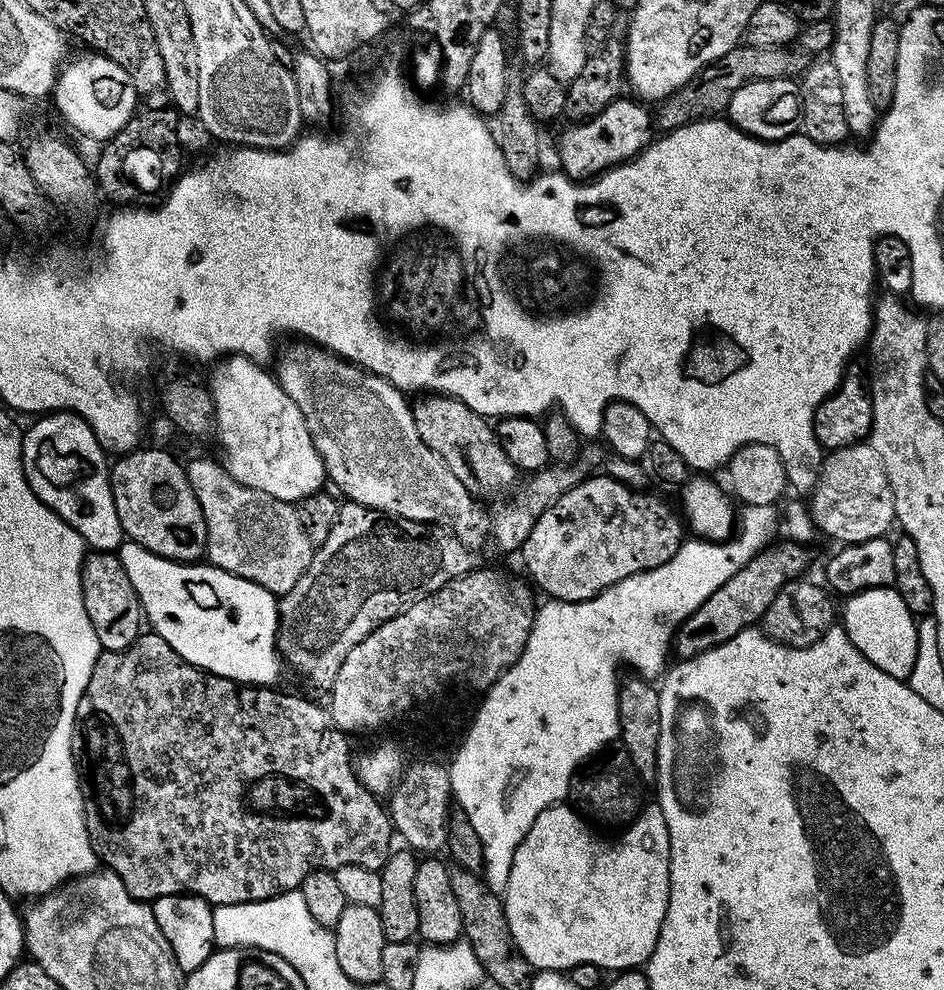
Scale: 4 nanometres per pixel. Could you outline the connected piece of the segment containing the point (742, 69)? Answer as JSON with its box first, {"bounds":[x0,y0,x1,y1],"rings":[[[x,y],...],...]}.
{"bounds":[654,42,810,130],"rings":[[[747,42],[729,50],[725,56],[708,64],[690,82],[686,82],[674,94],[659,101],[654,112],[654,124],[657,129],[671,130],[693,124],[699,120],[710,120],[727,113],[728,103],[733,94],[742,86],[759,80],[790,80],[804,75],[810,60],[802,52],[788,46],[767,48],[754,46]]]}

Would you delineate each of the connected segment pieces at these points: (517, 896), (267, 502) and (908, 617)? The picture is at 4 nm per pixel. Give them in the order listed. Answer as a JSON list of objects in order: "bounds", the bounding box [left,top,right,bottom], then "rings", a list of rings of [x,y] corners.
[{"bounds":[502,802,670,970],"rings":[[[564,802],[553,804],[551,808],[542,810],[538,818],[534,818],[534,826],[530,826],[526,838],[522,838],[518,850],[514,850],[514,866],[510,866],[510,878],[502,899],[506,922],[510,926],[510,934],[514,938],[516,948],[533,969],[571,970],[579,964],[593,964],[601,970],[636,970],[647,965],[648,959],[654,954],[654,946],[658,942],[658,934],[662,930],[670,898],[670,834],[666,830],[666,818],[662,810],[658,806],[645,807],[640,815],[621,831],[624,833],[617,840],[599,840],[591,830],[593,831],[589,821],[581,816],[575,807]]]},{"bounds":[187,459,314,594],"rings":[[[219,459],[187,461],[188,481],[202,506],[208,531],[207,559],[217,568],[246,578],[274,594],[291,590],[306,574],[314,546],[298,522],[296,508],[262,490],[242,486]]]},{"bounds":[842,588,918,681],"rings":[[[871,588],[865,592],[858,592],[854,596],[849,596],[842,604],[842,627],[845,634],[854,642],[854,646],[878,670],[890,674],[890,678],[898,678],[907,681],[910,670],[914,670],[914,658],[918,658],[918,630],[916,629],[918,620],[912,612],[902,602],[902,598],[894,595],[892,588]]]}]

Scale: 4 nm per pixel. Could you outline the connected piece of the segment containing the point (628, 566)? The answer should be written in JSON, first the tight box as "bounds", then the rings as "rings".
{"bounds":[518,474,686,602],"rings":[[[592,474],[587,479],[576,484],[572,489],[566,490],[543,514],[534,522],[533,529],[530,530],[529,537],[518,551],[518,556],[524,559],[524,568],[528,571],[528,576],[541,588],[545,593],[545,597],[553,600],[565,600],[566,602],[582,602],[594,598],[598,594],[605,592],[610,586],[614,586],[618,582],[622,582],[626,578],[630,578],[639,572],[649,572],[658,566],[662,566],[666,562],[670,562],[670,558],[674,558],[674,554],[678,554],[680,545],[686,539],[686,524],[682,519],[681,513],[675,508],[672,509],[666,501],[660,496],[651,496],[647,490],[637,490],[635,487],[629,487],[622,481],[616,481],[615,478],[607,474]]]}

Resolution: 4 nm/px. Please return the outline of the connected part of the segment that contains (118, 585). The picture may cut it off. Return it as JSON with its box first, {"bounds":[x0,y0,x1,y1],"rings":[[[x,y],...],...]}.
{"bounds":[80,551,142,652],"rings":[[[89,551],[84,557],[80,577],[82,602],[86,606],[90,626],[94,626],[94,634],[98,634],[101,649],[105,652],[126,650],[142,635],[142,609],[134,582],[130,582],[130,574],[126,574],[119,555],[115,551]]]}

